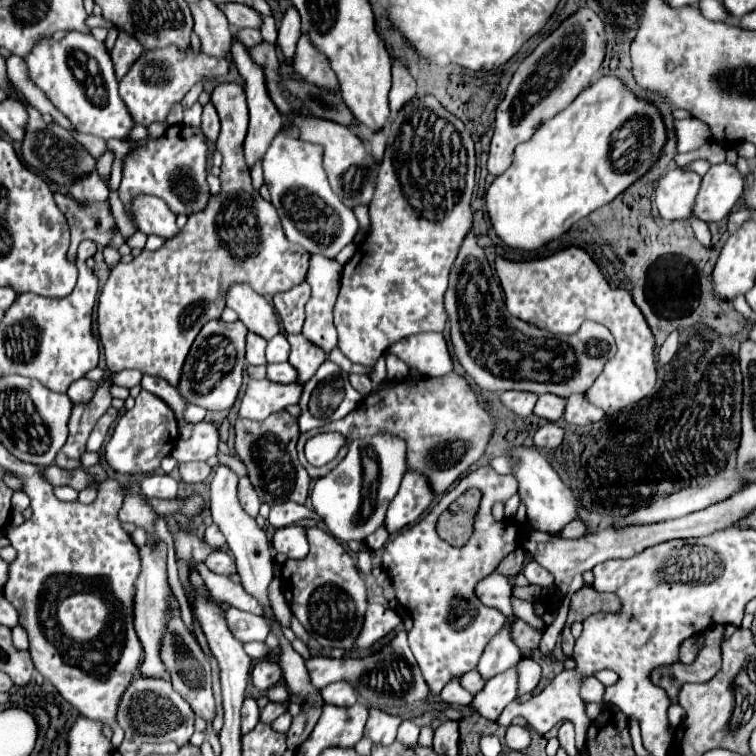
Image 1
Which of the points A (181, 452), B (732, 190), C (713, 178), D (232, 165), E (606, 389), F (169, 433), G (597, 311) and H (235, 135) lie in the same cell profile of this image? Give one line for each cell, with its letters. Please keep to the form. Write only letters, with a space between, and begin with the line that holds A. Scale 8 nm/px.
A
B C
D H
E G
F

